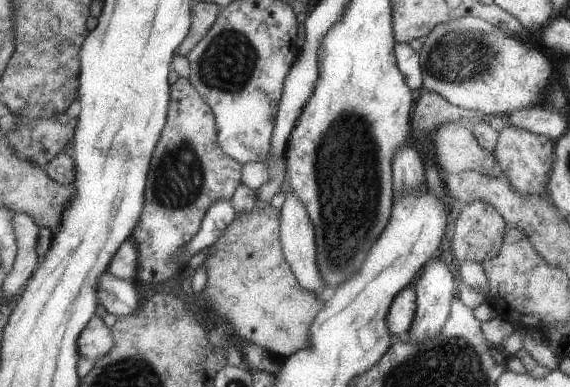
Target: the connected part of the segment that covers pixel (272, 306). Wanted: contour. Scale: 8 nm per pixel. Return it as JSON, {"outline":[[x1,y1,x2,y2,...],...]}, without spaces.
{"outline":[[257,201,251,211,236,213,228,227,222,230,211,252,201,266,205,267,207,280,202,289,202,299,210,309,222,315,232,326,240,339,248,340,263,347,282,359,309,347,311,321,323,306,324,298,314,295,300,287,298,280,284,259,279,240,279,209,272,209,264,202,264,209]]}

